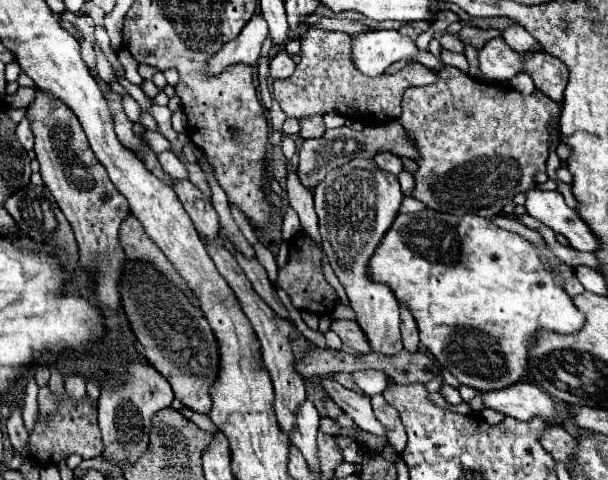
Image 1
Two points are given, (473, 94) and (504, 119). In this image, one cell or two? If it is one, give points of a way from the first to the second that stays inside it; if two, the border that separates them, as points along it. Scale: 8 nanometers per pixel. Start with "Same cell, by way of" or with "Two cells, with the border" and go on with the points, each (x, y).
Same cell, by way of (486, 108)

